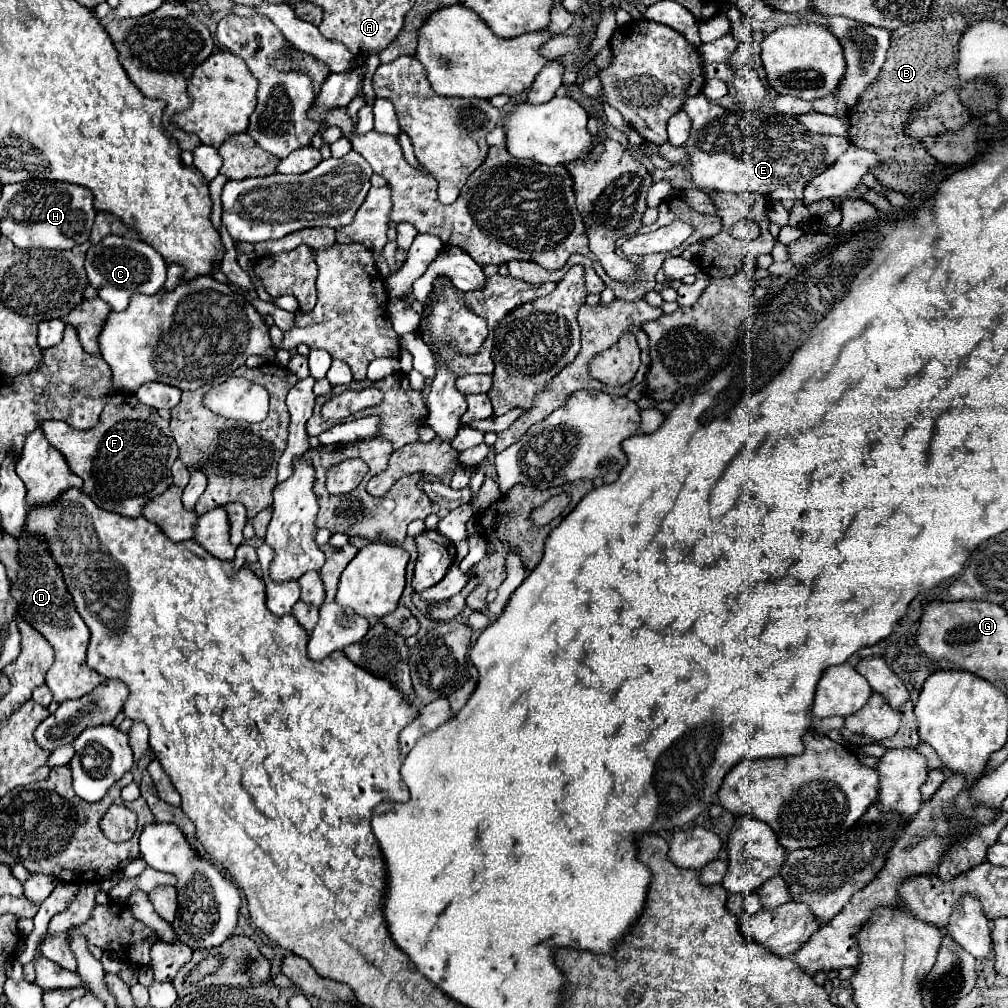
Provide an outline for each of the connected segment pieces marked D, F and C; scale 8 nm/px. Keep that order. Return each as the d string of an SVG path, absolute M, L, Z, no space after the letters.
M22 531L16 541L20 545L20 579L10 585L10 595L18 601L18 613L22 611L22 619L40 631L44 639L54 647L56 659L46 671L46 685L58 703L82 697L102 683L102 677L86 665L90 631L78 615L74 599L62 579L62 571L58 563L54 563L44 539L40 539L40 535L28 535L28 531Z
M116 393L104 405L100 421L88 431L74 431L64 421L44 421L38 425L52 447L56 447L72 473L84 479L82 493L102 507L124 517L140 517L148 499L162 495L172 485L170 467L178 457L178 447L164 421L152 407L144 407L134 395Z
M108 235L100 243L92 245L86 253L84 269L90 285L98 291L98 297L104 299L112 311L124 311L132 293L158 293L166 281L166 263L158 251L154 251L144 241L122 239L118 235Z

